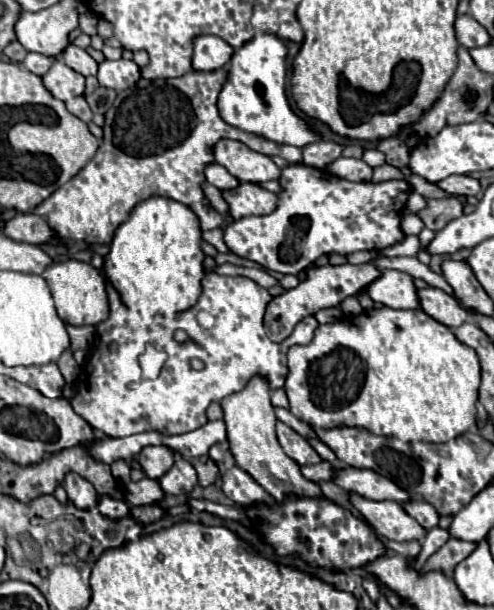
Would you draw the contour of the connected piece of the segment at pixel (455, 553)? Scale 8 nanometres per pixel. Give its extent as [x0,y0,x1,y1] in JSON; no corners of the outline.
[419,539,475,575]

